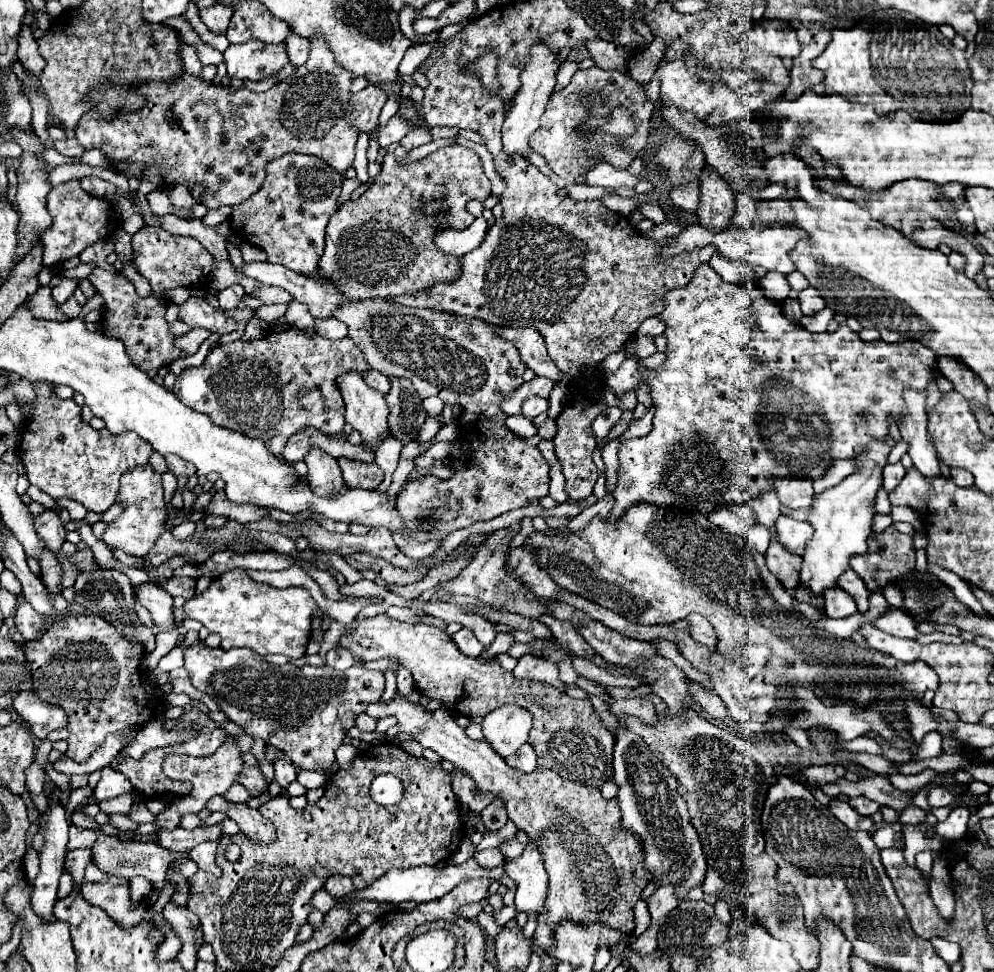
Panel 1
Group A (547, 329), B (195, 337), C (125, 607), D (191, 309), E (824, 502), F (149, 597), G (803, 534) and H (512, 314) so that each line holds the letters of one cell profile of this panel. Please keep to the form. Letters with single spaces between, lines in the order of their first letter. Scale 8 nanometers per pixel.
A H
B
C
D
E
F
G

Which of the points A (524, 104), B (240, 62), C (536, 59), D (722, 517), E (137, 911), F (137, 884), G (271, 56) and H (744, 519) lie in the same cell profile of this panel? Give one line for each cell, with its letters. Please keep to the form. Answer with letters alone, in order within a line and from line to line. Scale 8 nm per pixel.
A C
B G
D H
E
F

